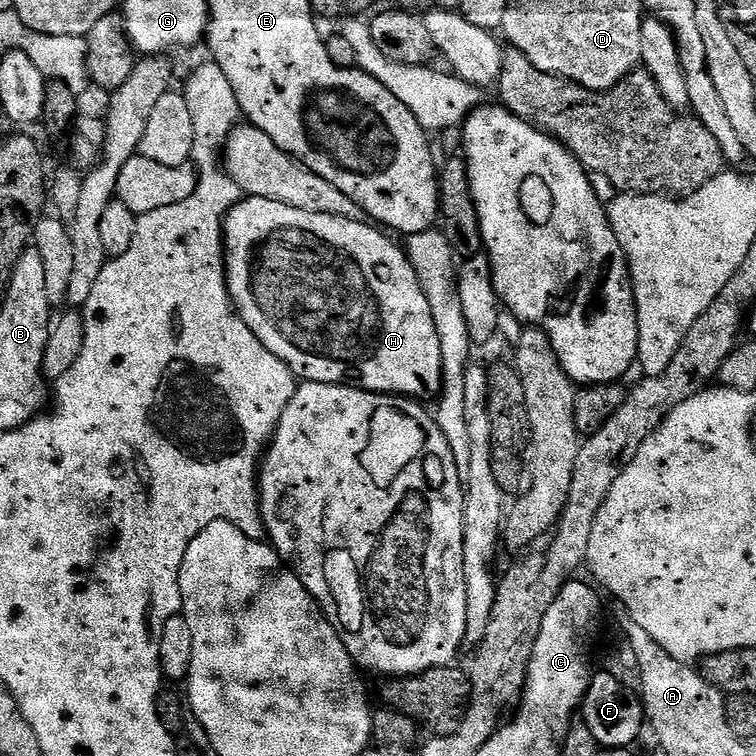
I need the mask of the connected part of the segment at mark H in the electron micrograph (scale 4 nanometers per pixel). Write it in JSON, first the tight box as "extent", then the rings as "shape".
{"extent":[224,196,444,402],"shape":[[[257,196],[241,198],[224,217],[224,275],[228,278],[228,295],[232,297],[239,316],[260,339],[262,346],[266,346],[270,354],[282,358],[282,362],[286,362],[301,381],[310,384],[347,384],[361,388],[363,392],[383,392],[386,396],[406,396],[424,402],[427,396],[435,397],[439,393],[444,379],[438,330],[434,326],[434,314],[430,314],[430,302],[426,302],[426,294],[418,282],[418,274],[414,274],[414,266],[408,261],[407,251],[401,245],[399,248],[391,240],[391,235],[383,234],[388,235],[364,220],[338,218],[334,214],[310,214],[310,210],[298,210],[294,206],[270,202]]]}

